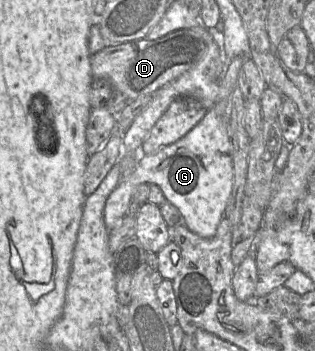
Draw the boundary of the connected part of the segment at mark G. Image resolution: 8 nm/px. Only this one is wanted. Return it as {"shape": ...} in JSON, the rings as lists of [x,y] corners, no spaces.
{"shape":[[[245,57],[226,58],[224,60],[223,78],[221,81],[218,101],[210,108],[204,118],[186,136],[177,142],[166,146],[153,155],[146,155],[138,164],[136,170],[128,179],[122,179],[109,195],[105,209],[104,221],[110,231],[116,228],[127,214],[132,195],[142,183],[156,184],[161,188],[166,201],[175,205],[180,211],[183,223],[190,231],[203,238],[215,236],[221,220],[225,217],[225,209],[233,189],[232,147],[229,138],[229,110],[232,91],[237,86],[238,74]]]}

